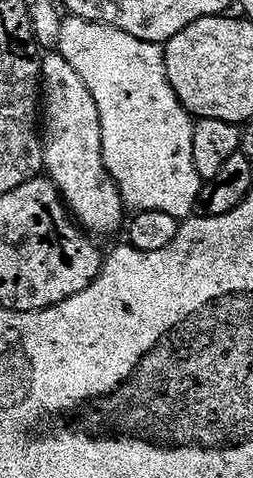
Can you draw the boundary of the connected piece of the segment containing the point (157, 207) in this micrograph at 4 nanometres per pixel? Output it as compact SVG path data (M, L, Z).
M68 17L61 22L58 30L58 40L60 39L60 47L58 53L63 56L66 61L70 61L70 65L82 77L85 85L91 89L91 93L95 98L96 104L99 105L100 124L101 124L101 151L104 154L104 166L106 167L112 179L115 180L122 196L124 196L125 208L134 209L135 212L164 212L173 216L175 219L184 221L194 213L195 201L203 187L204 181L197 172L196 163L193 161L193 149L191 147L192 117L187 110L181 105L180 99L176 95L176 91L170 86L168 81L168 71L165 69L164 50L159 43L147 43L138 37L134 37L125 31L119 31L117 27L105 27L103 23L87 23L84 19Z

